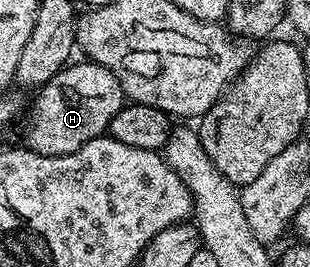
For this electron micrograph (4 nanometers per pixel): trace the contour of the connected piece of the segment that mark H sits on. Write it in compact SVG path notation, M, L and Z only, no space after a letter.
M68 63L34 93L35 101L32 104L30 101L27 125L23 128L22 143L29 151L46 156L76 152L85 142L104 135L113 118L123 109L123 87L115 75L100 64L75 63Z

